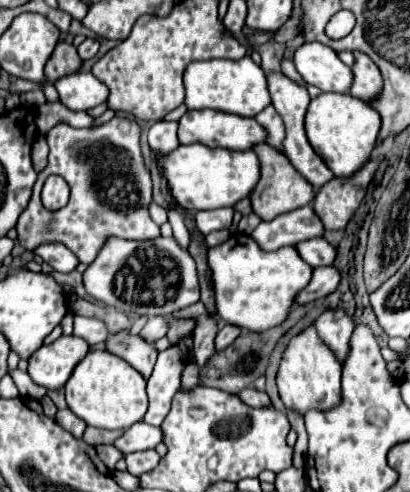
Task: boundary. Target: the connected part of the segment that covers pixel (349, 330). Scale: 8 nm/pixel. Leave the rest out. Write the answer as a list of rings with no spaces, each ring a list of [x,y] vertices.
[[[327,310],[315,322],[317,334],[321,340],[333,350],[335,358],[345,364],[345,356],[349,354],[349,340],[353,336],[353,320],[343,310]]]

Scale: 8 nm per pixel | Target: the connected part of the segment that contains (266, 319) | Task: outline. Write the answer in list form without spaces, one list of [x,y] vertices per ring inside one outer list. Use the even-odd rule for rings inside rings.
[[[231,234],[221,246],[209,248],[207,260],[213,270],[215,308],[219,318],[251,332],[265,332],[283,324],[297,294],[309,284],[313,274],[313,268],[299,258],[297,248],[285,246],[275,252],[265,252],[257,248],[257,242],[247,234]]]

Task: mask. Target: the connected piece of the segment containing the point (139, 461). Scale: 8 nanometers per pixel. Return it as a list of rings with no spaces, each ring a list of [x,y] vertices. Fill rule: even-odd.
[[[145,450],[145,452],[133,452],[125,456],[127,460],[127,470],[135,476],[141,476],[145,472],[151,472],[159,464],[159,456],[155,450]]]

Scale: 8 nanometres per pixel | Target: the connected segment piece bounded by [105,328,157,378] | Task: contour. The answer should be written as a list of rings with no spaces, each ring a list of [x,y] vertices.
[[[121,330],[117,334],[111,334],[105,342],[105,348],[111,354],[121,356],[127,360],[133,368],[137,368],[145,378],[151,376],[155,360],[157,360],[157,348],[149,344],[139,334],[131,334],[131,330]]]

